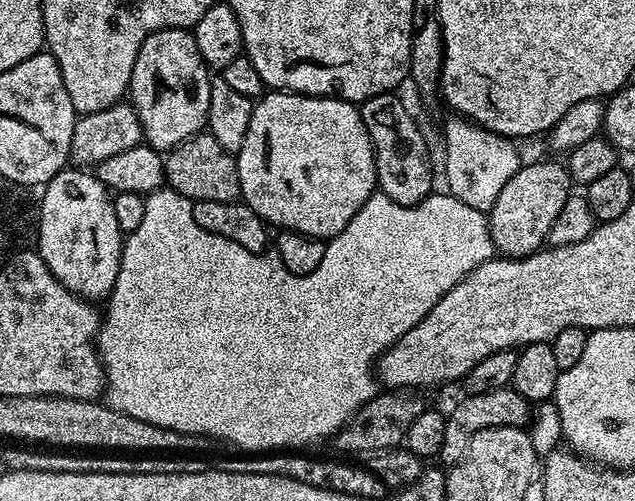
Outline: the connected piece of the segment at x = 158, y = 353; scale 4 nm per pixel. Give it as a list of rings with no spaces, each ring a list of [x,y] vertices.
[[[166,186],[145,197],[145,214],[137,230],[126,233],[121,254],[121,266],[117,270],[117,282],[106,301],[107,312],[102,317],[97,337],[99,359],[103,361],[105,400],[121,414],[141,418],[141,422],[153,422],[153,426],[165,426],[169,430],[183,432],[189,438],[212,436],[215,440],[228,440],[247,454],[267,454],[272,450],[299,450],[302,444],[315,444],[318,440],[334,437],[336,432],[351,423],[355,413],[365,402],[377,394],[377,361],[392,344],[421,318],[437,306],[437,302],[455,285],[455,276],[439,280],[439,272],[447,276],[447,264],[411,264],[411,252],[395,252],[395,220],[358,220],[355,216],[336,236],[327,240],[325,258],[321,266],[309,274],[293,274],[274,254],[260,254],[221,238],[221,234],[209,234],[201,230],[193,218],[193,201],[185,194],[177,194]]]

